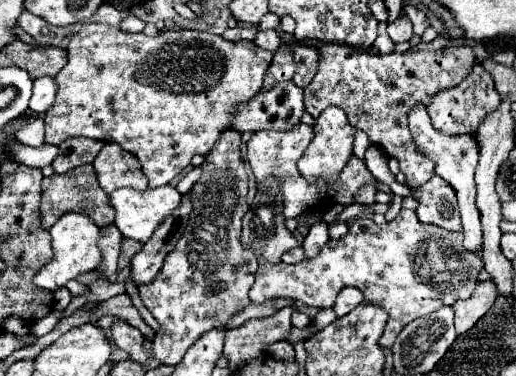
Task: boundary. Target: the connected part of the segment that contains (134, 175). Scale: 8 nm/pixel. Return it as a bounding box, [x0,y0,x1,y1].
[93,143,147,193]

